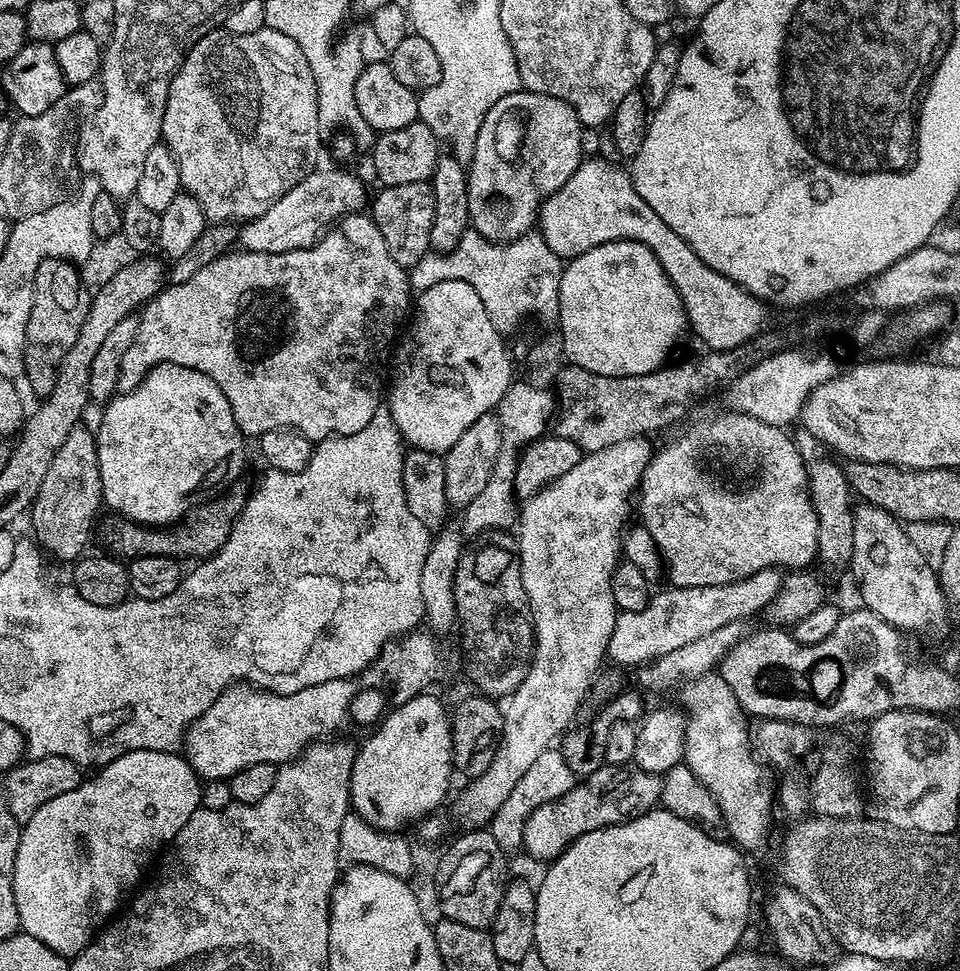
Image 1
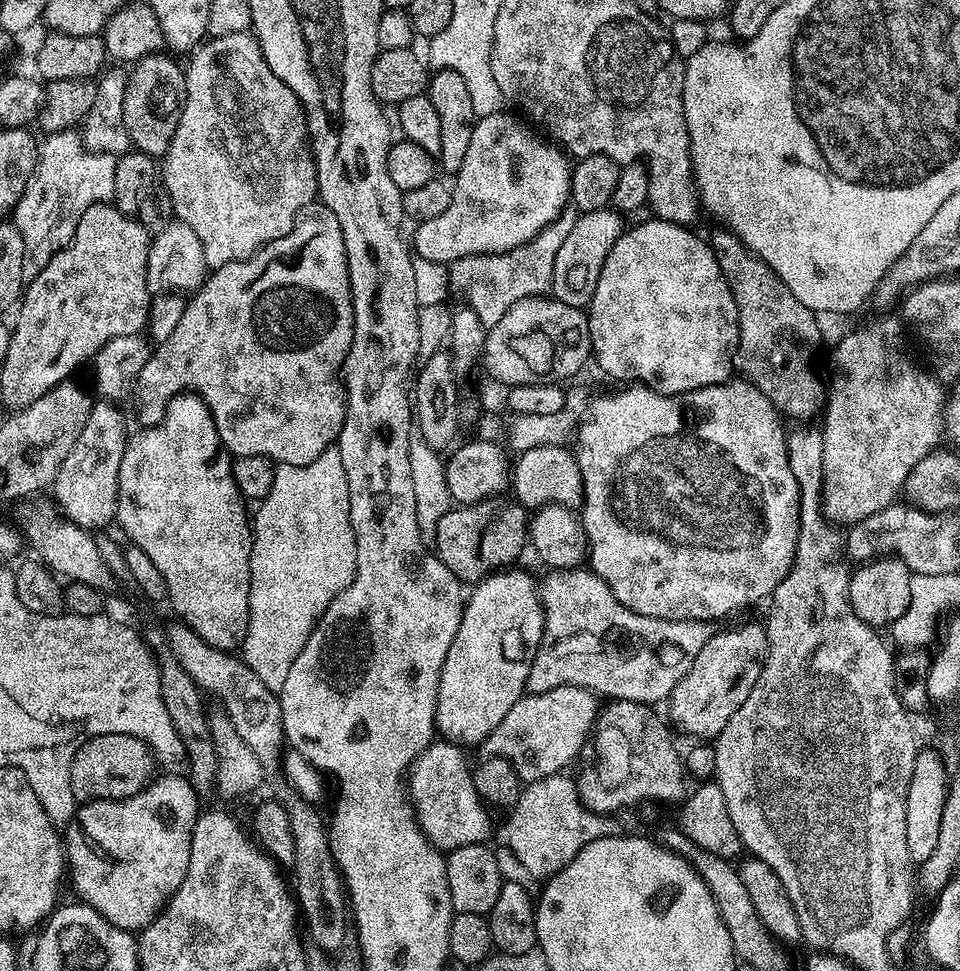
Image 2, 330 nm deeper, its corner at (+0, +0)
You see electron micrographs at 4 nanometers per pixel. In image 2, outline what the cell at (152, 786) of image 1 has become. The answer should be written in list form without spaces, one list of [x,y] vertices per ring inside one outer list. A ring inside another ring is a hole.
[[[160,776],[144,785],[141,792],[136,792],[133,796],[128,796],[124,800],[90,800],[81,803],[77,807],[75,819],[67,825],[62,836],[62,843],[66,849],[66,868],[72,872],[72,884],[76,887],[76,892],[83,903],[89,904],[94,911],[102,918],[106,918],[116,928],[123,928],[126,932],[139,933],[147,928],[148,923],[164,911],[164,905],[168,899],[176,893],[178,886],[182,886],[182,878],[186,878],[186,866],[190,866],[190,842],[192,841],[192,831],[196,825],[196,817],[202,811],[200,805],[201,797],[192,786],[191,779],[180,776]]]

